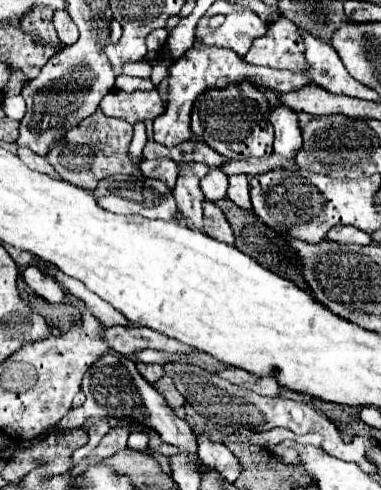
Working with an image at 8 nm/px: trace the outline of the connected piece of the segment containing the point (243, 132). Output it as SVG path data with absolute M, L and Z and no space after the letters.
M240 81L224 89L208 89L196 97L192 107L192 133L224 157L266 157L272 153L274 141L274 127L270 125L270 121L266 121L266 117L268 105L262 97L262 91L248 81Z

